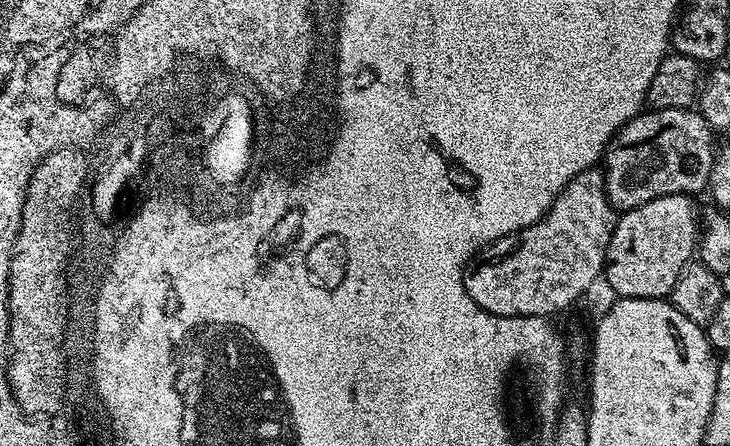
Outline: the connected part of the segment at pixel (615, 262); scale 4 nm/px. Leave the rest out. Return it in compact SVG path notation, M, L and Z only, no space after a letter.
M663 196L630 209L617 219L604 255L603 283L608 283L623 298L668 298L682 270L698 248L698 220L693 197Z

